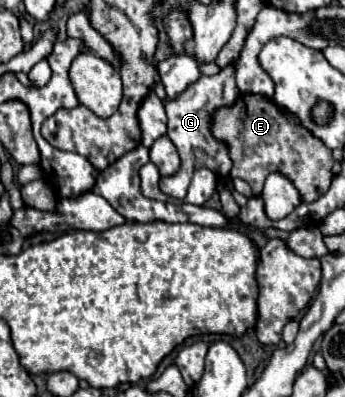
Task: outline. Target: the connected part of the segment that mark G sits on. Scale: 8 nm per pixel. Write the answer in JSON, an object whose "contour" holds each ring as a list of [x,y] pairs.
{"contour":[[[227,65],[225,69],[221,69],[219,75],[215,77],[205,77],[201,75],[197,83],[193,83],[181,97],[177,97],[177,101],[169,101],[165,103],[165,111],[167,111],[167,137],[175,143],[179,155],[181,155],[181,167],[179,173],[175,173],[173,177],[161,177],[159,187],[163,193],[175,197],[175,199],[183,199],[191,181],[191,173],[199,167],[207,167],[211,169],[217,177],[225,179],[233,167],[233,161],[229,157],[229,147],[227,143],[219,141],[213,137],[211,133],[211,121],[213,121],[213,113],[221,107],[233,107],[235,101],[239,97],[237,85],[235,85],[235,67]]]}

